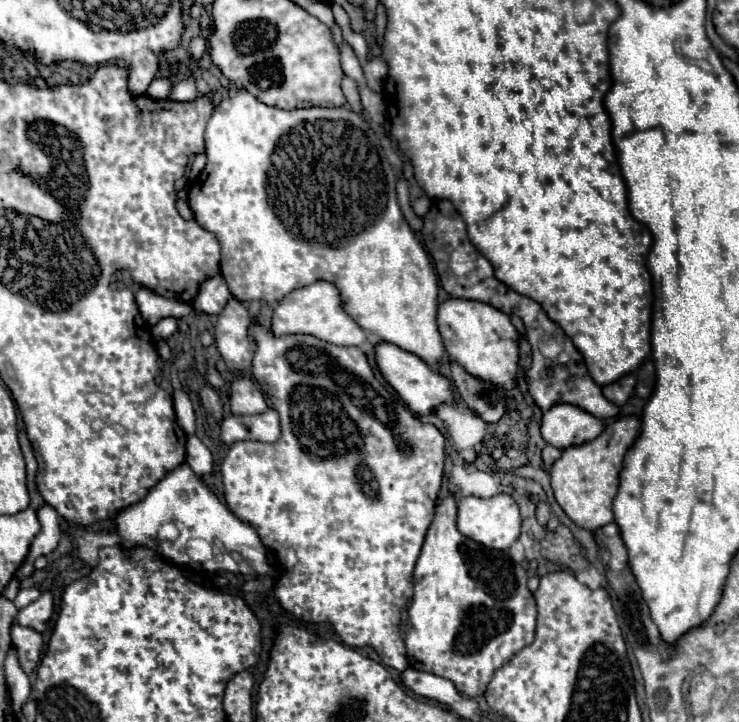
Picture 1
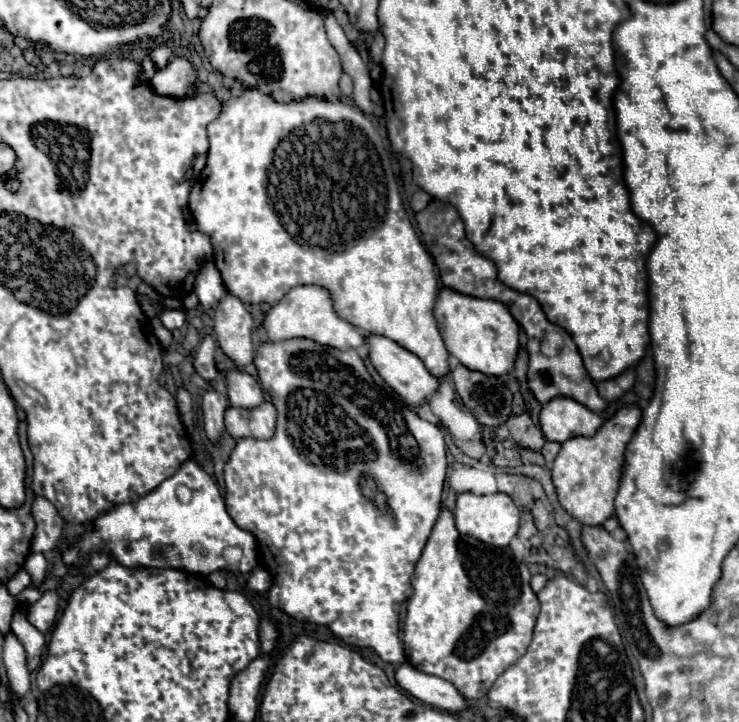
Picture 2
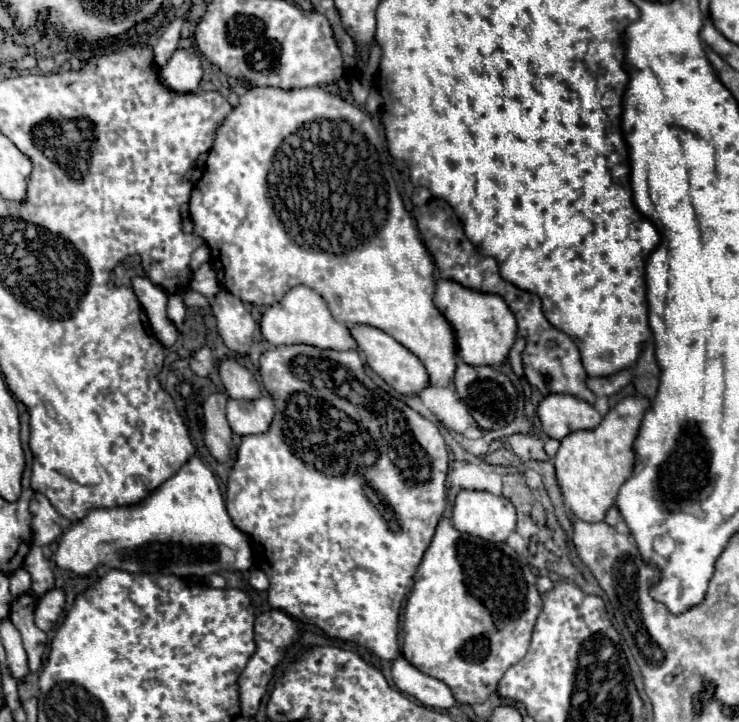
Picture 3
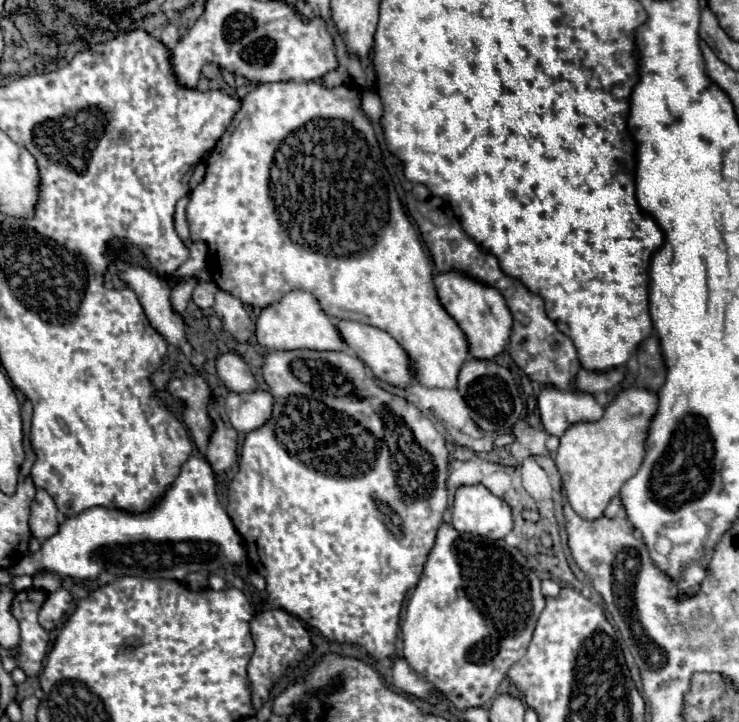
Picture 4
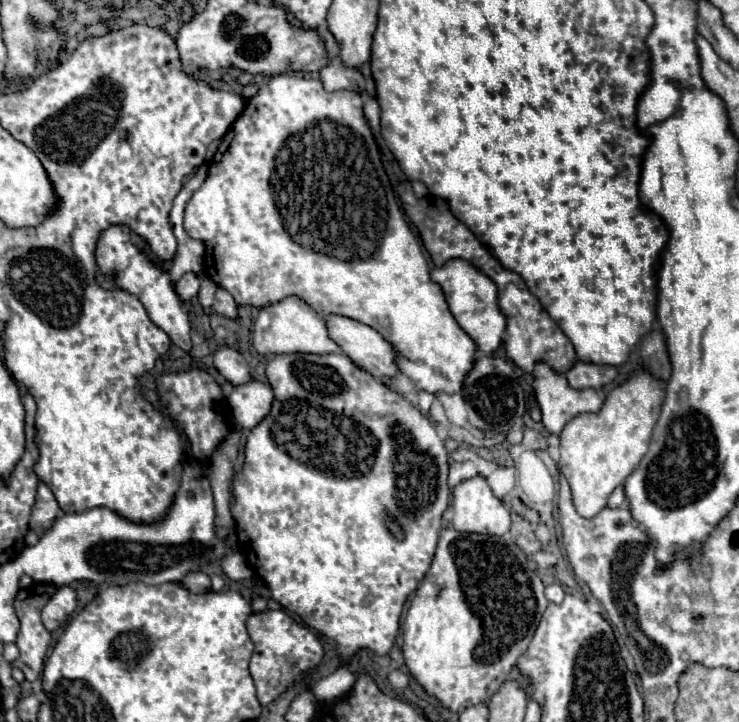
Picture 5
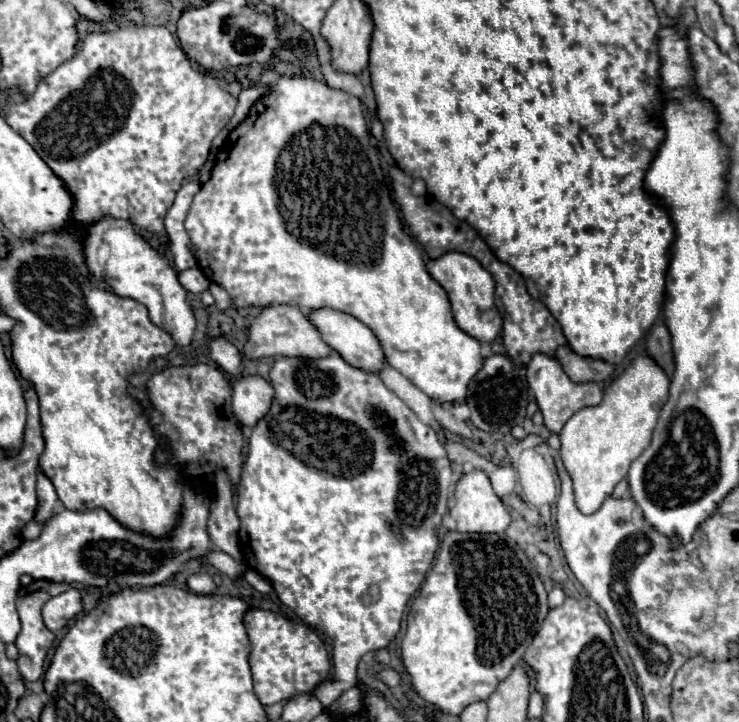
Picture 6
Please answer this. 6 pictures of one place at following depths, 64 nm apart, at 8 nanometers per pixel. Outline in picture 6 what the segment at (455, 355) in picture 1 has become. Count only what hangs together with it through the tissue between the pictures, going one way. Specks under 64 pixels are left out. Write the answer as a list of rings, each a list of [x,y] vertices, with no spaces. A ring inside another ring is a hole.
[[[448,252],[448,254],[440,256],[438,260],[430,260],[428,272],[446,290],[450,304],[452,304],[452,314],[454,314],[456,324],[472,338],[486,342],[486,344],[492,344],[502,330],[502,316],[494,306],[496,282],[480,266],[480,262],[466,256],[466,254],[460,254],[460,252]]]

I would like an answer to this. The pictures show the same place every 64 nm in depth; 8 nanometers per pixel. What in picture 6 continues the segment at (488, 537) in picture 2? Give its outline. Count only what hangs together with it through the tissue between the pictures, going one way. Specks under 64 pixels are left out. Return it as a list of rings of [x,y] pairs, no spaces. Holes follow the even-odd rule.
[[[472,470],[472,472],[464,474],[456,484],[454,498],[456,498],[456,504],[450,510],[450,516],[456,520],[456,530],[458,532],[494,534],[494,532],[504,532],[508,528],[510,514],[508,514],[506,506],[502,504],[502,500],[494,494],[492,484],[482,470]]]

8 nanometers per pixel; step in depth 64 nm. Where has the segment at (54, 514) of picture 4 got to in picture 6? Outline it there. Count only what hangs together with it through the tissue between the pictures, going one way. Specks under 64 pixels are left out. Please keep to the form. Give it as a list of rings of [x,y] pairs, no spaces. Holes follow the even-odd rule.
[[[38,472],[38,508],[36,508],[36,516],[34,516],[34,520],[38,524],[44,524],[52,516],[56,500],[58,500],[58,496],[56,496],[52,482],[42,472]]]

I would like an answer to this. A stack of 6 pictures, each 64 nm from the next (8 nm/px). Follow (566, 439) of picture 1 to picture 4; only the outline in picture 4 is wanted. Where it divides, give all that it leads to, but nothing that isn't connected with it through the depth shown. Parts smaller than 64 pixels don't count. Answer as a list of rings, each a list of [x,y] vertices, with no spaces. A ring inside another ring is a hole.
[[[544,386],[538,398],[538,412],[544,430],[560,438],[572,424],[600,420],[604,408],[596,402],[592,394],[580,394],[574,390],[556,390],[552,386]]]

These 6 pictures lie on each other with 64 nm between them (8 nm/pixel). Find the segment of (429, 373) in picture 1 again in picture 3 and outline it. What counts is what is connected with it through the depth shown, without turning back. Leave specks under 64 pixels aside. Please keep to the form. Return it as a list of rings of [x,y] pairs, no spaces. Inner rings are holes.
[[[350,326],[350,332],[352,336],[356,338],[358,342],[358,348],[368,354],[366,356],[366,362],[368,366],[386,382],[390,384],[396,392],[404,394],[404,396],[416,396],[420,394],[428,384],[428,374],[426,374],[426,368],[424,364],[410,352],[406,350],[402,344],[398,344],[392,336],[388,336],[386,332],[378,330],[378,328],[372,328],[372,326]]]

